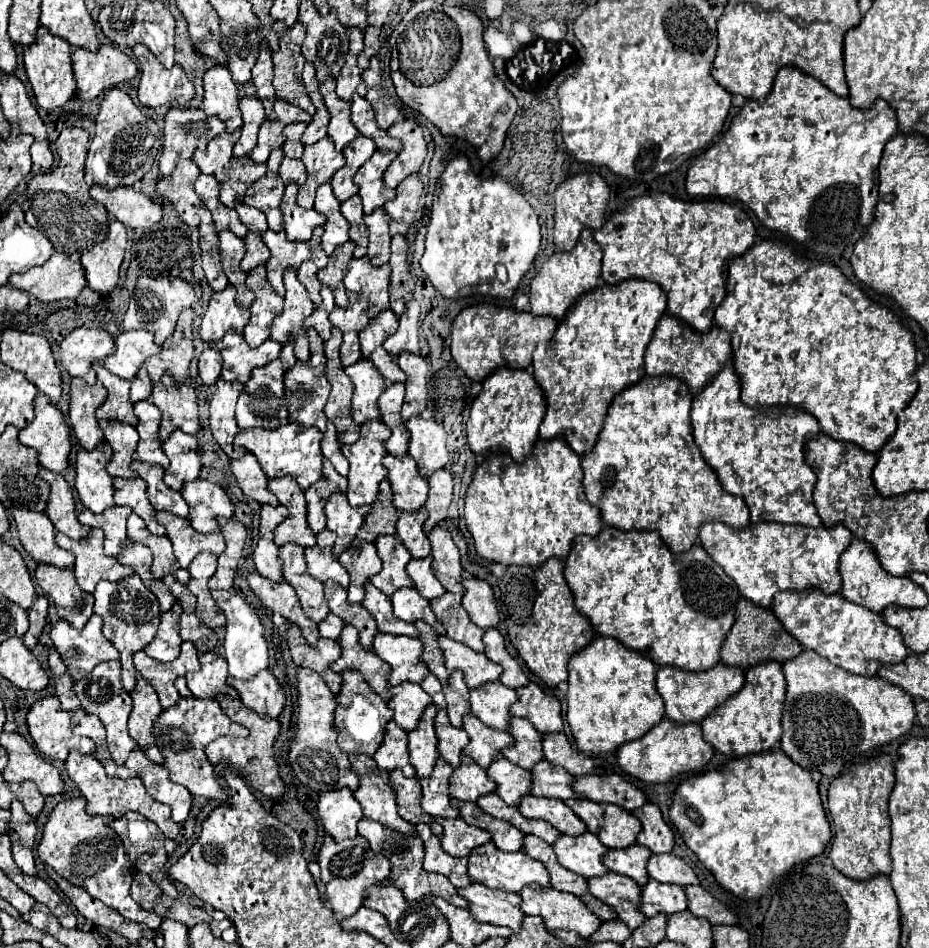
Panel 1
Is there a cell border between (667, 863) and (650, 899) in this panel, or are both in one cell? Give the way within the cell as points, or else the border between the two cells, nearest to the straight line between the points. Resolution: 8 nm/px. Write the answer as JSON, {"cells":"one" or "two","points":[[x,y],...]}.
{"cells":"two","points":[[650,878],[655,879],[655,881],[660,881],[661,883],[680,885],[683,888]]}

